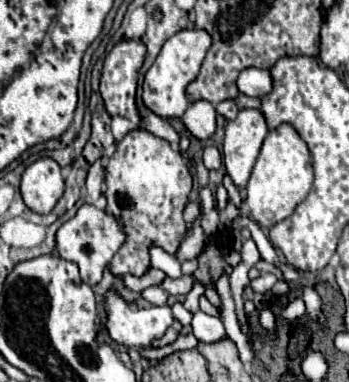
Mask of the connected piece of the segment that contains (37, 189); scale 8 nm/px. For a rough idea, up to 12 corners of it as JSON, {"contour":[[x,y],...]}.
{"contour":[[42,157],[26,167],[24,203],[50,213],[64,193],[60,165]]}

